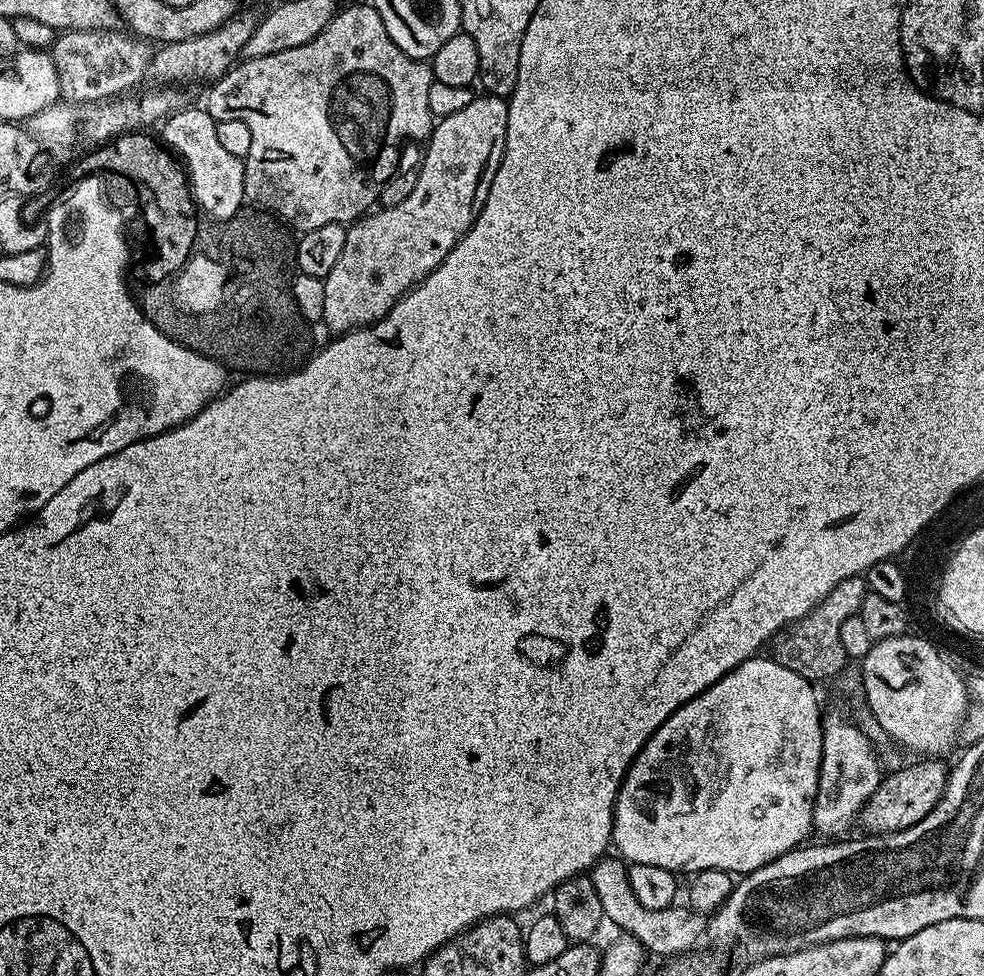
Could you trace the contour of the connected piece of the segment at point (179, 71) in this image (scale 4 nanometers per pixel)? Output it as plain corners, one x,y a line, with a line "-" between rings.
243,12
233,16
221,28
210,30
210,34
198,34
198,38
186,38
186,42
170,42
157,47
152,53
151,79
168,86
184,86
180,84
186,83
187,80
215,82
225,76
228,69
243,55
246,42
256,28
257,17

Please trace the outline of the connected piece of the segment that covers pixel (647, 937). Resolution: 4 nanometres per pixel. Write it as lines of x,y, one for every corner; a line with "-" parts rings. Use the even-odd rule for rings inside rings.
605,856
589,871
594,890
601,899
605,919
618,928
619,931
632,936
651,955
652,953
675,958
691,953
699,936
706,932
706,920
699,912
692,911
687,906
673,906
666,909
648,909
636,898
629,882
627,865
617,857

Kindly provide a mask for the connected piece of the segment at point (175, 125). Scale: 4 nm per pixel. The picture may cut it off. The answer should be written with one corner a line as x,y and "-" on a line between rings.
181,107
163,121
165,145
182,161
188,178
188,186
196,207
203,215
214,220
225,220
236,215
245,207
244,199
244,162
243,159
228,153
221,146
216,129
216,119
207,108

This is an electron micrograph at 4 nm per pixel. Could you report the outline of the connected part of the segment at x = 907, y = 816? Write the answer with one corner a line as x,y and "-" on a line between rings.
924,758
916,763
920,764
908,764
905,768
900,768
897,772
890,773
889,776
887,773
881,779
878,790
874,790
874,794
864,803
864,809
860,811
859,823
864,824
863,831
865,833
901,832
918,822
922,822
922,818
926,818
926,814
930,814
930,810
934,808
944,793
950,768
949,765
944,765
945,761
940,758

